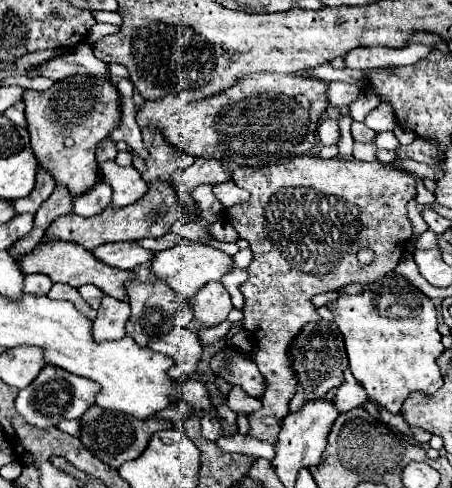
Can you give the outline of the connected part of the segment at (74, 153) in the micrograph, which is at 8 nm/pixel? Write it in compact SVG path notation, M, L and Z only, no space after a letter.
M75 74L69 78L57 80L47 92L25 90L23 102L25 102L27 130L31 134L31 148L39 164L53 174L57 184L67 184L73 196L79 196L81 192L87 192L89 188L93 188L95 182L99 182L97 158L95 158L97 142L107 138L121 124L121 96L119 96L117 86L105 76Z

